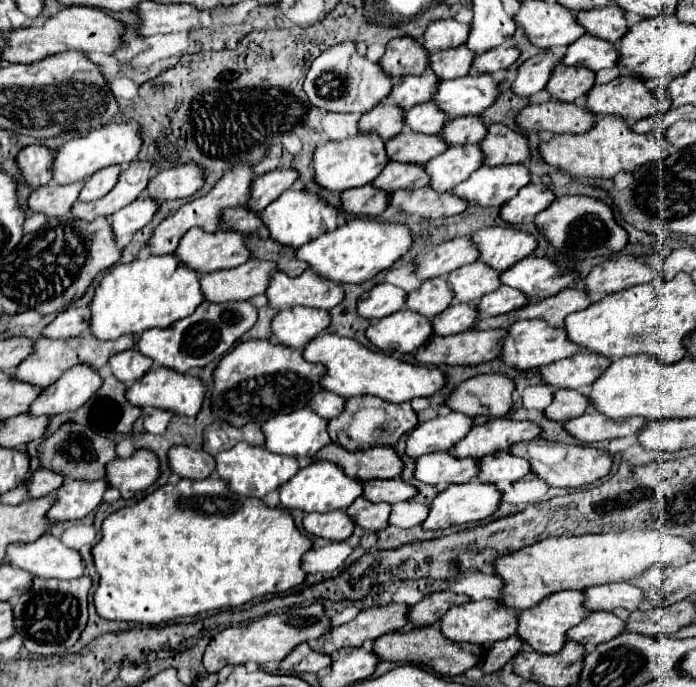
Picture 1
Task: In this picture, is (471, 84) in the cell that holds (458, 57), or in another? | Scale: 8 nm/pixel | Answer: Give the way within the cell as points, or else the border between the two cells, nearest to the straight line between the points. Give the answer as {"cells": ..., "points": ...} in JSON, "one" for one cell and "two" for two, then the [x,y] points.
{"cells":"two","points":[[440,80],[450,80],[457,79],[458,77],[465,77],[467,74],[472,73],[472,71]]}

